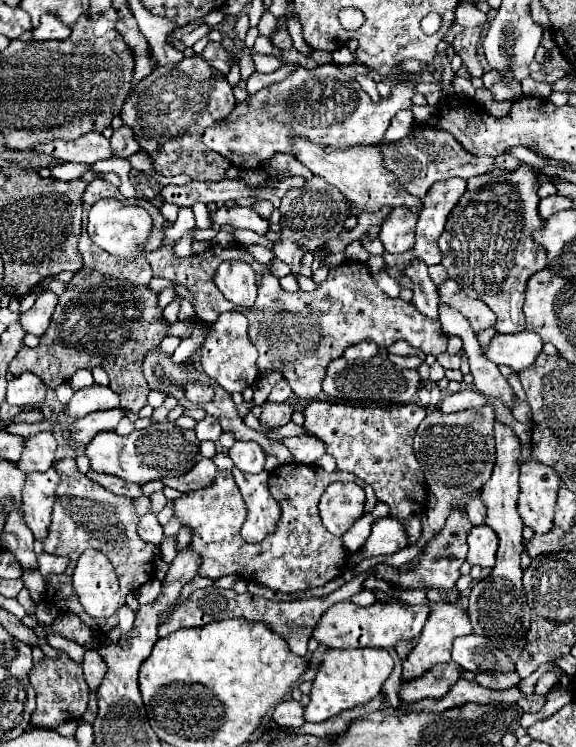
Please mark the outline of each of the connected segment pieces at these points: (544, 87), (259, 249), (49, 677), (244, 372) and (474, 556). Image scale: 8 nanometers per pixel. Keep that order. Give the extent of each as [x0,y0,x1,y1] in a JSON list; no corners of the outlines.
[[521,78,552,99],[246,245,274,265],[28,651,90,731],[202,311,258,393],[466,525,496,569]]

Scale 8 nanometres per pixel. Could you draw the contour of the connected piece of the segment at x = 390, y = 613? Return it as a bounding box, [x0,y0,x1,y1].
[314,601,428,649]

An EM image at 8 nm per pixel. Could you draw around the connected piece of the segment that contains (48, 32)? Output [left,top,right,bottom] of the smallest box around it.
[32,13,70,41]

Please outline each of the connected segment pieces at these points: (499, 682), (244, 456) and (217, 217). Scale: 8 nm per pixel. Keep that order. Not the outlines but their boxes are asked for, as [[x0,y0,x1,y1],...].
[[476,673,520,691],[228,441,266,473],[210,207,268,235]]

